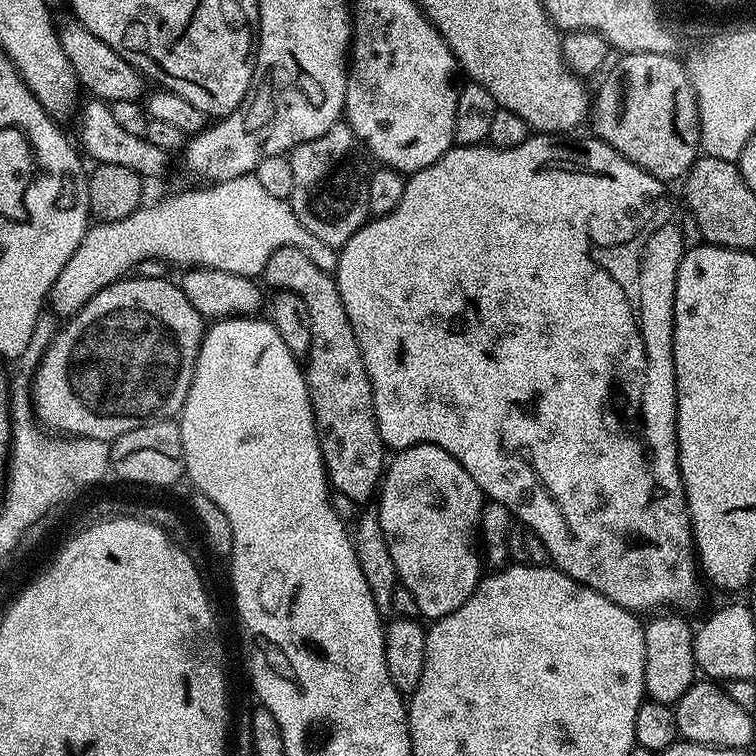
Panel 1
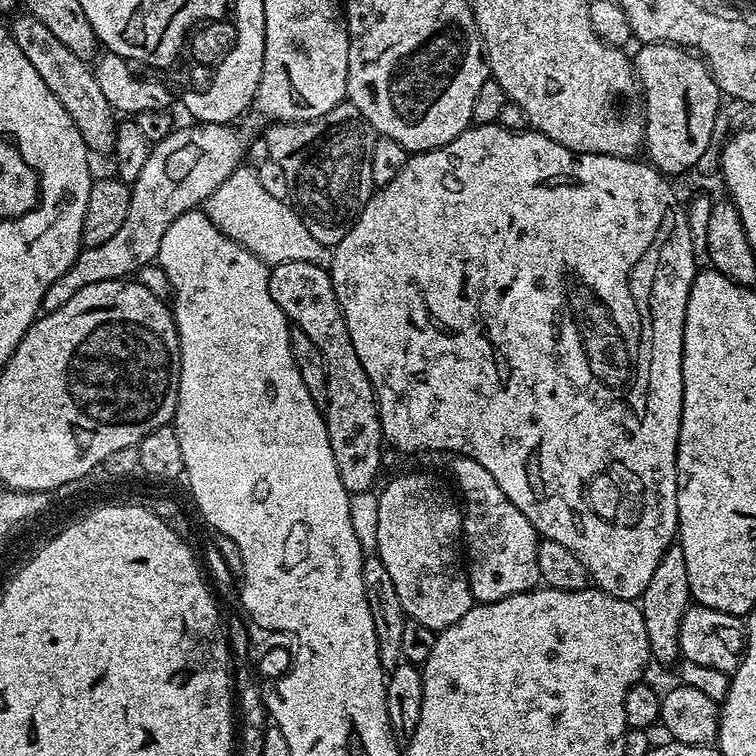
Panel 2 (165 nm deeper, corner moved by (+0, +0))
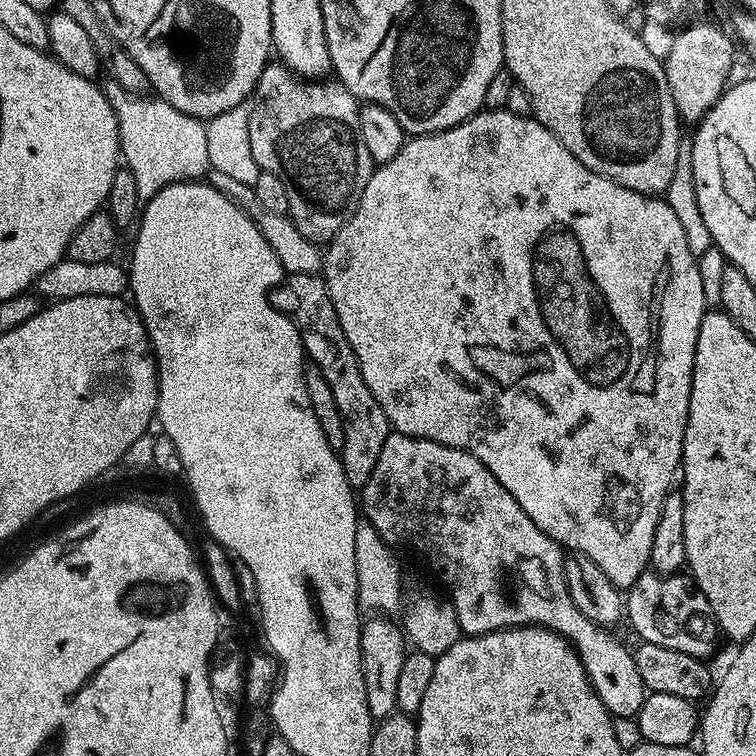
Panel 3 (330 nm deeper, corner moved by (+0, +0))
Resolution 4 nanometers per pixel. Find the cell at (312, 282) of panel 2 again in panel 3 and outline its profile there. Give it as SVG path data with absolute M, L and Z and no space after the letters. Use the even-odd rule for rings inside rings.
M291 274L287 277L288 292L292 295L290 315L296 321L296 329L300 331L300 341L304 347L304 355L322 372L330 386L337 403L338 414L341 415L344 441L338 449L342 462L342 470L346 474L346 482L353 490L362 490L366 482L370 482L370 473L378 462L378 454L382 454L382 446L386 446L386 438L390 425L382 406L378 406L378 398L370 394L370 386L366 386L366 378L362 378L362 370L354 358L354 350L350 342L346 342L346 334L342 330L342 322L338 322L338 314L334 310L334 302L330 302L328 283L323 275Z

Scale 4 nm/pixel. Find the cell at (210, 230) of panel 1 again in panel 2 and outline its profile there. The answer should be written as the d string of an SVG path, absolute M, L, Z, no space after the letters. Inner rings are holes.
M241 166L210 194L206 201L206 211L210 222L222 230L234 242L238 242L250 254L271 266L282 262L314 262L331 265L332 253L329 245L318 242L302 222L299 211L291 203L266 194L262 182L258 182L256 168Z

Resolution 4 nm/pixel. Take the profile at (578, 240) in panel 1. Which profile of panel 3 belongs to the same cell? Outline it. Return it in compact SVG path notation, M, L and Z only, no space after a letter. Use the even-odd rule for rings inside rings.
M481 110L475 116L471 116L466 122L462 122L453 128L447 128L441 132L431 132L425 136L412 136L405 139L402 150L390 158L390 162L379 165L373 171L370 182L366 182L366 190L358 202L358 206L348 217L348 221L338 230L333 240L328 241L326 251L322 256L322 275L328 283L330 302L334 302L334 310L338 314L338 322L342 322L342 330L346 334L346 342L354 350L354 358L362 370L362 378L366 378L366 386L370 386L370 394L378 398L378 406L386 414L389 425L395 431L404 436L416 436L419 440L433 440L439 444L445 444L458 450L466 450L526 510L530 522L538 526L556 541L561 548L569 553L581 552L590 562L594 562L614 582L614 586L621 590L627 590L638 582L638 578L649 567L650 546L654 542L654 526L658 526L658 510L662 510L662 502L668 493L673 491L672 479L677 479L684 459L684 431L686 430L686 418L690 406L690 386L692 385L692 371L694 370L694 354L698 342L698 326L702 326L702 318L706 311L706 305L702 292L702 277L699 273L697 256L691 252L687 245L686 233L678 222L674 210L668 205L666 199L660 196L647 196L641 192L630 190L621 184L615 184L610 178L602 174L592 172L546 126L542 126L532 116L519 116L510 114L507 110Z

